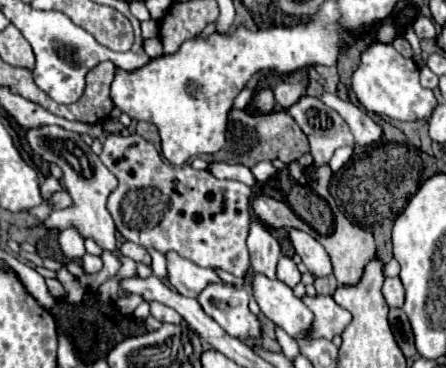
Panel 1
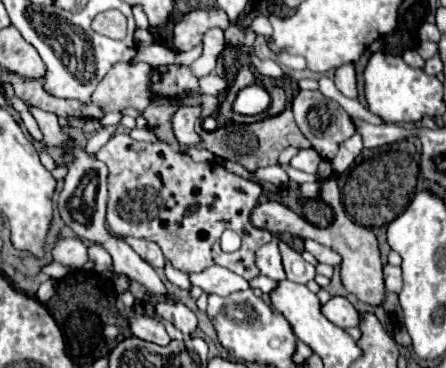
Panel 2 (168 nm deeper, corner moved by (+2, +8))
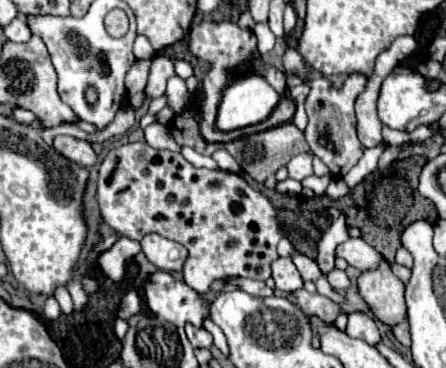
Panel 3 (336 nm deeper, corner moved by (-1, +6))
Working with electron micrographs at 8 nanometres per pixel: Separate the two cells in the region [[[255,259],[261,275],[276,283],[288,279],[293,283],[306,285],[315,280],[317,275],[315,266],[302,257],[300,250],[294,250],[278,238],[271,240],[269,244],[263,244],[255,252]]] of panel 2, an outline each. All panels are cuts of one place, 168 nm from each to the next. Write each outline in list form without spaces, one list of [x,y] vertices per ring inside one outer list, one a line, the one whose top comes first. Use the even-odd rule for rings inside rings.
[[[278,238],[271,240],[269,244],[263,244],[263,246],[255,252],[255,259],[261,275],[271,278],[271,280],[276,283],[280,283],[280,281],[287,280],[287,276],[277,241]]]
[[[277,241],[284,270],[289,281],[306,285],[315,280],[316,268],[304,259],[300,250],[294,250],[286,242]]]

